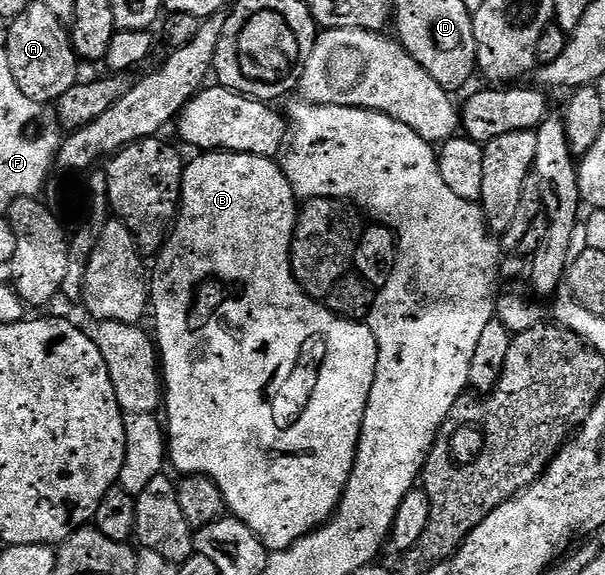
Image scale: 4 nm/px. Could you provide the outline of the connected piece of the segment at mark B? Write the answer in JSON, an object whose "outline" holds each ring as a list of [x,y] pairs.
{"outline":[[[203,152],[191,165],[189,162],[185,166],[180,212],[166,238],[166,244],[157,254],[158,266],[152,269],[152,284],[149,286],[152,317],[154,313],[153,332],[160,354],[160,373],[164,378],[164,429],[168,434],[169,464],[174,464],[182,475],[203,473],[205,477],[210,477],[216,487],[220,487],[227,510],[252,527],[252,531],[270,551],[287,549],[293,541],[298,541],[305,533],[328,521],[338,508],[338,500],[354,466],[354,453],[358,449],[358,436],[378,362],[376,339],[369,324],[337,317],[321,300],[309,297],[298,286],[290,266],[290,244],[294,238],[299,208],[299,202],[277,160],[257,157],[255,153]]]}

